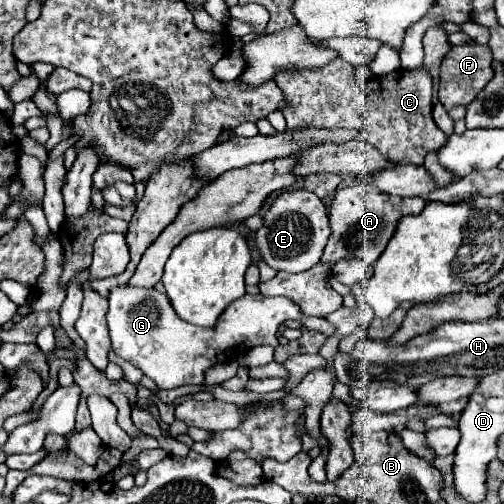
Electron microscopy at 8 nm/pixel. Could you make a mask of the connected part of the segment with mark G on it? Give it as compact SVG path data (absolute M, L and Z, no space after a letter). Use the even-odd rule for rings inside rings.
M122 285L122 287L114 287L108 295L108 329L110 329L110 339L112 339L112 349L118 357L130 361L132 365L136 365L146 377L150 377L158 389L176 389L182 385L204 385L204 375L210 367L218 365L218 363L226 363L226 361L236 361L244 351L252 349L252 347L260 347L260 345L278 345L276 333L278 327L284 321L298 321L304 325L304 329L314 329L314 331L322 331L326 333L326 337L334 335L334 327L324 321L322 317L310 317L304 315L300 311L298 305L294 305L294 301L290 301L288 297L264 297L264 295L244 295L238 301L232 301L230 307L226 307L222 311L222 315L218 317L216 325L206 329L206 327L196 327L186 323L184 319L178 317L178 313L174 311L174 307L170 305L170 299L166 297L166 293L160 293L158 289L150 287L132 287L132 285Z

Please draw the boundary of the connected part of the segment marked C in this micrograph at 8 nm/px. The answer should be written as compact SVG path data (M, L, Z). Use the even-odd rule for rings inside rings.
M334 59L320 69L308 69L302 73L282 73L276 77L276 85L284 95L284 107L280 109L286 117L286 133L316 127L316 129L354 129L360 133L362 141L374 145L388 161L398 163L412 163L422 165L424 155L430 151L440 149L446 143L446 135L436 127L432 119L432 75L424 67L416 69L398 69L388 75L380 75L380 81L374 77L358 83L354 79L356 67L344 63L342 59Z

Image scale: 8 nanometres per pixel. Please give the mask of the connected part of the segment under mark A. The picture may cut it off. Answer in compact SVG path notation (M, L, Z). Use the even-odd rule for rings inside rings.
M358 183L336 191L328 215L332 235L324 247L320 263L336 265L342 259L362 259L364 263L372 265L386 249L398 227L398 221L406 215L418 215L424 205L426 201L422 197L394 197L386 193L374 193L370 183Z

